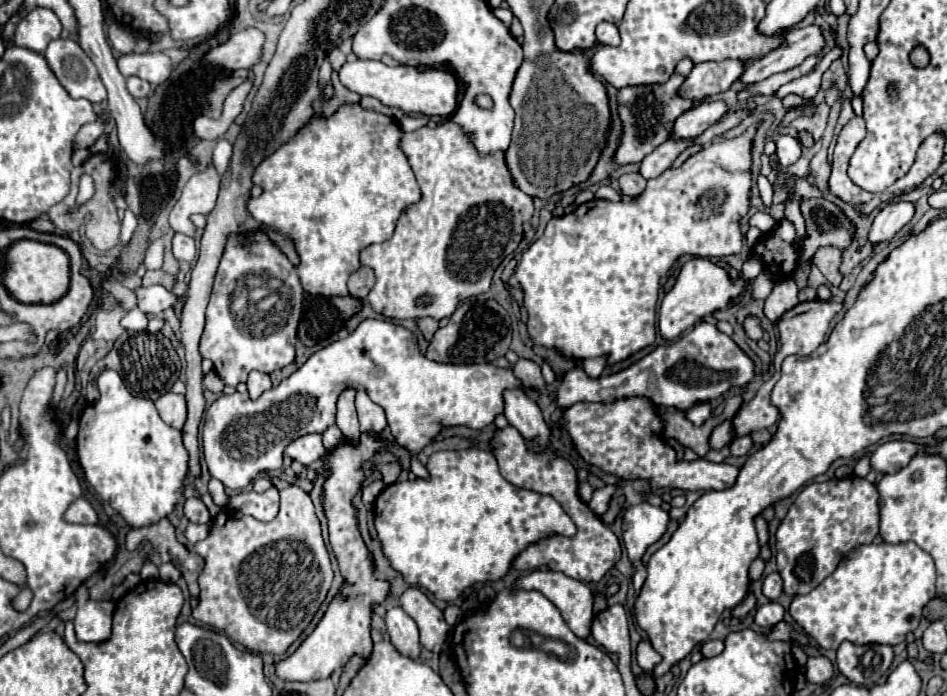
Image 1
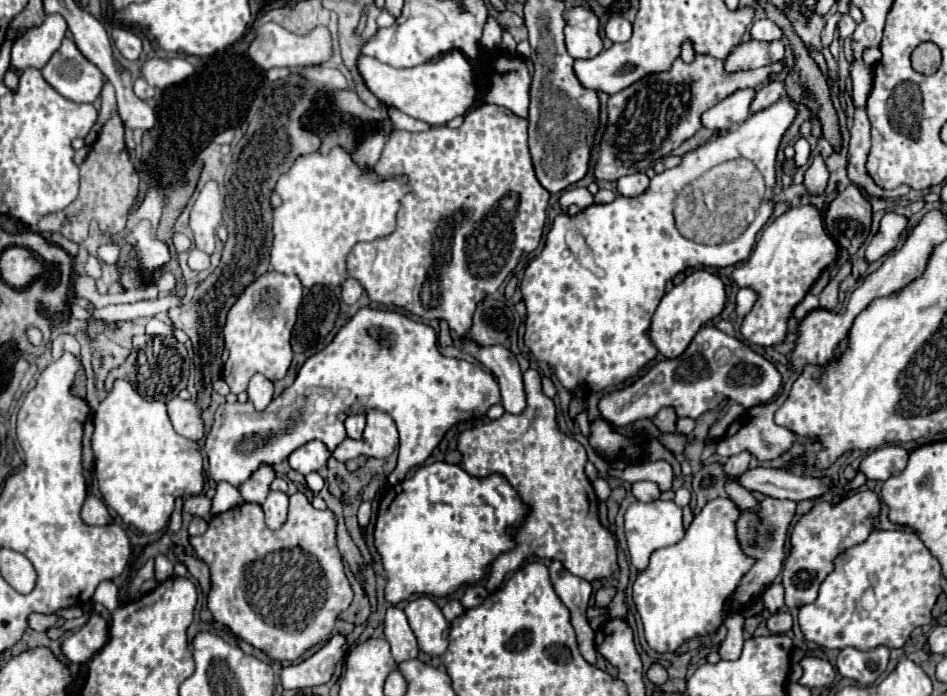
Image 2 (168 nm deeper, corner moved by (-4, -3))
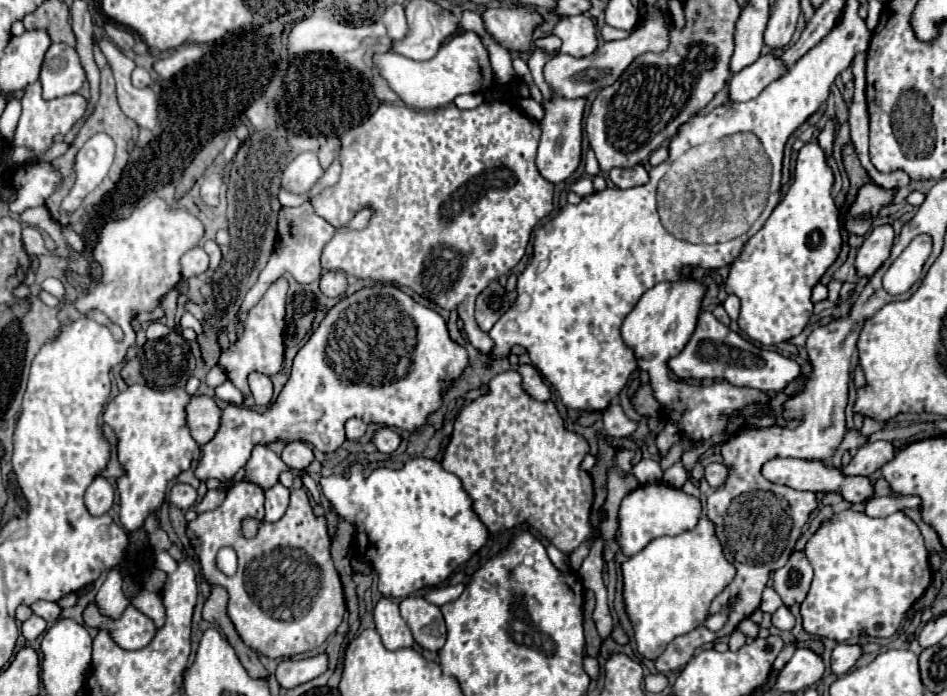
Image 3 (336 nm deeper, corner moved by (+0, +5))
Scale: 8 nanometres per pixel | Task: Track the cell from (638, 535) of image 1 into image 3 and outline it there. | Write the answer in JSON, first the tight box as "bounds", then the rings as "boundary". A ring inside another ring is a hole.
{"bounds":[617,482,701,556],"boundary":[[[663,482],[639,486],[621,500],[621,508],[617,514],[619,548],[625,556],[633,556],[641,552],[653,538],[677,536],[687,530],[693,530],[699,518],[701,518],[701,500],[685,494],[681,488],[673,488]]]}

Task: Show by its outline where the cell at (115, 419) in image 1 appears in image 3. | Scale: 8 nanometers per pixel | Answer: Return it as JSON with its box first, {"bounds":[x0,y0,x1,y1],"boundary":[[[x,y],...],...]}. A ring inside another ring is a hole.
{"bounds":[103,384,199,532],"boundary":[[[133,384],[111,400],[103,412],[103,420],[119,436],[119,462],[125,468],[125,476],[117,480],[121,494],[119,520],[127,532],[139,530],[145,518],[159,510],[169,482],[187,470],[193,458],[199,456],[199,446],[191,438],[185,422],[189,398],[191,394],[187,394],[185,388],[157,392],[145,384]]]}

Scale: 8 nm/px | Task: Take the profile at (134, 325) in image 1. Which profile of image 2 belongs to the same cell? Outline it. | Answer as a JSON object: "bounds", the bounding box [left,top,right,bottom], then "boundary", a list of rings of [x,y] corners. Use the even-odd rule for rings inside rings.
{"bounds":[146,318,174,337],"boundary":[[[153,318],[146,325],[146,333],[152,337],[155,336],[164,336],[164,337],[173,337],[174,331],[173,325],[163,324],[160,320]]]}

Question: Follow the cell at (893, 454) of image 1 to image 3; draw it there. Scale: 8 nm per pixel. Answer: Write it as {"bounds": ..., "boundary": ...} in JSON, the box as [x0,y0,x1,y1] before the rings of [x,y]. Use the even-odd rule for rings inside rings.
{"bounds":[841,442,895,476],"boundary":[[[867,442],[859,448],[849,466],[843,466],[841,472],[845,476],[871,476],[885,462],[895,456],[895,448],[891,442]]]}

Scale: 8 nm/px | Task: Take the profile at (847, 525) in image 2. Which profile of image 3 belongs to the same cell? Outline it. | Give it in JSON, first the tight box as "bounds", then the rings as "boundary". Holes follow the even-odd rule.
{"bounds":[773,552,813,606],"boundary":[[[793,552],[787,566],[773,574],[773,588],[783,598],[785,606],[801,604],[809,592],[813,580],[813,568],[803,552]]]}

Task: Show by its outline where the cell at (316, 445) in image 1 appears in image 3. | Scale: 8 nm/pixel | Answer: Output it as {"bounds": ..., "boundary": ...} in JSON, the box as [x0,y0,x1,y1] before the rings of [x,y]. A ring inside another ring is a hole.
{"bounds":[281,442,313,470],"boundary":[[[289,442],[281,454],[281,460],[293,470],[305,470],[313,462],[313,450],[303,442]]]}

